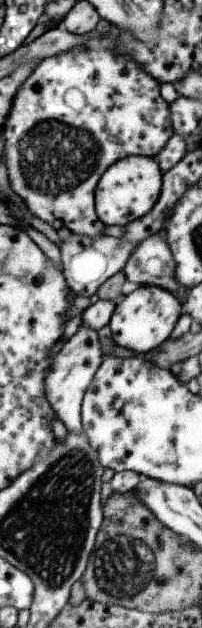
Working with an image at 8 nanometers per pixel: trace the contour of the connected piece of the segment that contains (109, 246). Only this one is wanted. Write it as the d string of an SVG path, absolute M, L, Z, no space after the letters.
M70 234L67 241L60 240L59 249L66 283L77 296L90 298L97 293L102 283L123 271L132 251L138 245L140 241L128 241L124 237L106 236L102 239L90 239L90 237L76 237Z

